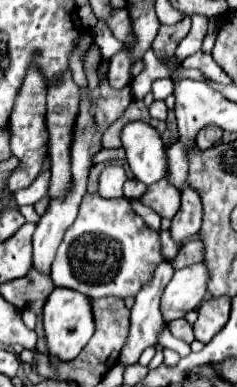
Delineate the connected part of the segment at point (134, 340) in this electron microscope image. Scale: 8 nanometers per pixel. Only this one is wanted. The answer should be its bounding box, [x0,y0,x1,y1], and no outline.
[119,260,173,366]

